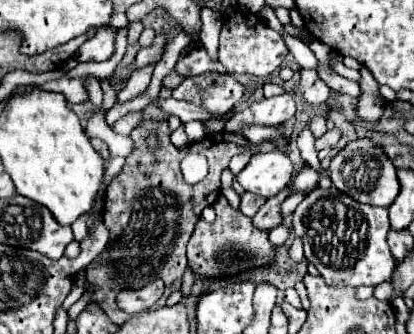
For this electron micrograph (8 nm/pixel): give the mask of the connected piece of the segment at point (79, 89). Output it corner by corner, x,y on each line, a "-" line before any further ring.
63,76
59,80
51,80
51,82
45,82
45,84
35,86
35,88
47,90
47,92
61,92
69,104
79,104
79,102
89,100
87,90
85,90
85,76
81,76
81,78

